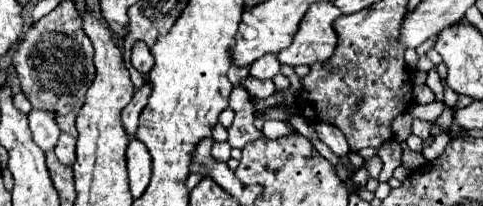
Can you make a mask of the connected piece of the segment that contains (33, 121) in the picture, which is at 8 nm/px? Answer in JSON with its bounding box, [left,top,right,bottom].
[29,110,61,150]

